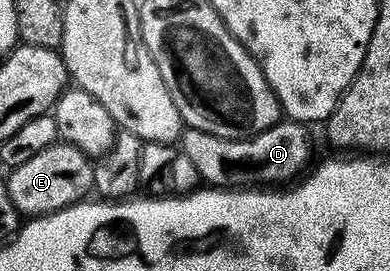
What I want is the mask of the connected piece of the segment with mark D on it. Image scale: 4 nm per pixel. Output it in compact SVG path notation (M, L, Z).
M286 118L269 126L269 130L261 134L240 140L221 138L217 134L205 134L205 130L184 127L177 144L185 157L193 162L200 181L211 186L247 186L250 185L247 184L250 180L291 182L308 167L307 159L311 156L311 136L307 132L310 131L304 125Z

